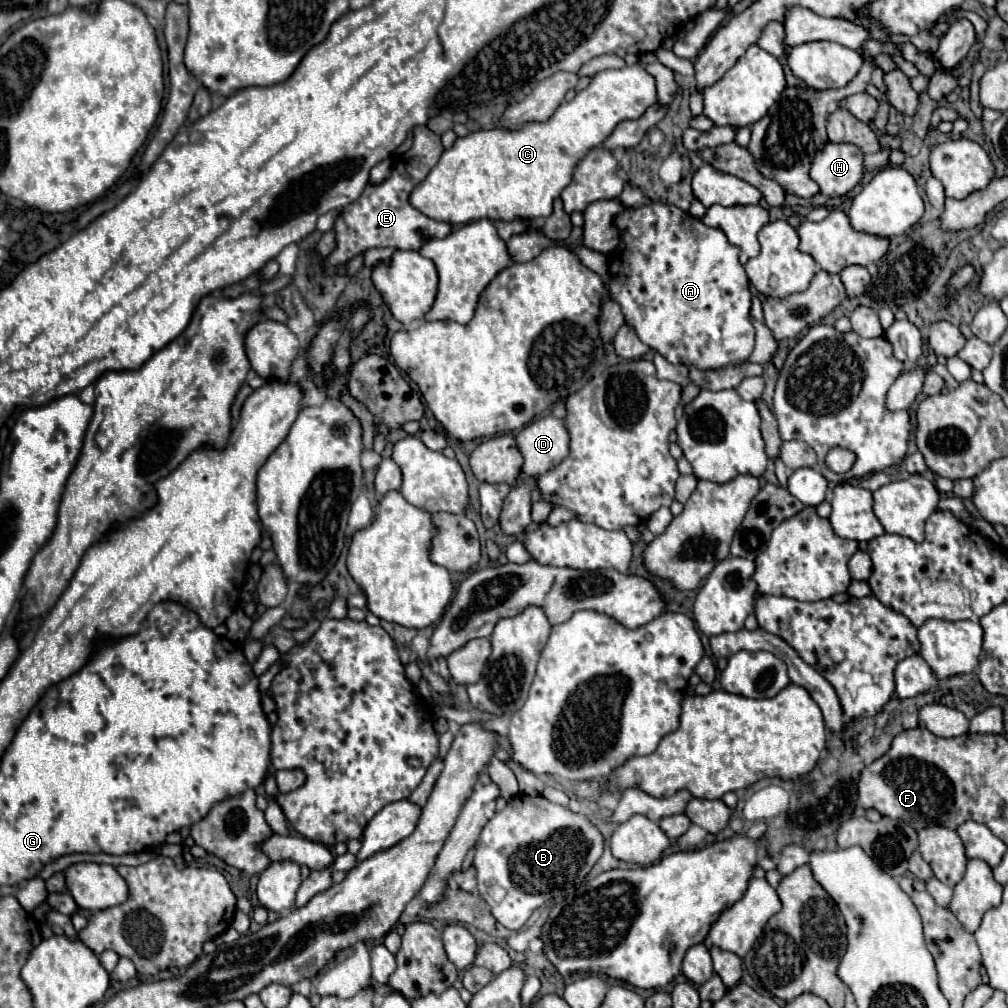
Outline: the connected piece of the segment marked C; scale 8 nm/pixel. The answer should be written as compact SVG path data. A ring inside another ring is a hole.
M642 63L628 65L624 69L600 71L586 89L578 91L572 101L562 103L548 121L530 121L516 131L480 129L468 133L466 137L458 137L454 145L440 155L440 161L428 177L412 191L410 203L424 215L452 225L464 225L478 219L530 221L536 217L548 217L554 199L558 199L562 189L570 183L572 171L580 159L590 149L602 145L620 121L638 119L652 103L656 103L656 81L650 73L646 73Z

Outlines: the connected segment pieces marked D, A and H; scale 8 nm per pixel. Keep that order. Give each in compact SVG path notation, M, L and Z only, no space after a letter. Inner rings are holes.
M552 415L542 417L516 433L518 449L522 451L524 465L518 479L526 475L544 475L554 469L568 455L568 431L562 419Z
M652 203L648 207L640 209L626 209L624 213L618 215L616 225L624 229L620 237L620 245L608 255L608 267L610 267L610 295L620 303L622 313L626 317L626 323L634 327L642 343L648 347L656 349L664 359L670 363L684 363L684 365L696 365L700 369L720 369L728 365L740 365L746 363L754 349L754 327L750 323L750 283L746 277L744 267L738 261L738 247L734 247L722 231L706 227L698 217L692 217L690 213L674 207L674 205L662 205L662 203Z
M826 141L824 147L816 151L810 167L810 177L826 197L846 195L862 181L864 175L864 153L852 143Z

